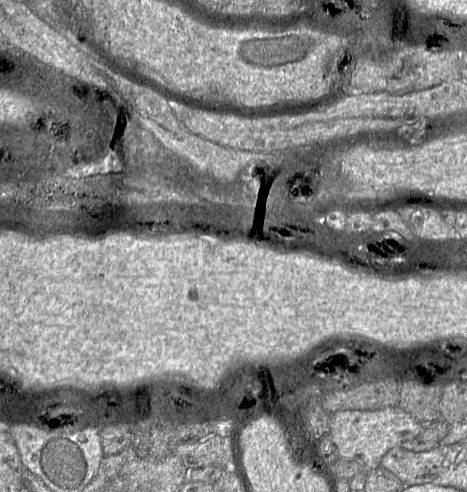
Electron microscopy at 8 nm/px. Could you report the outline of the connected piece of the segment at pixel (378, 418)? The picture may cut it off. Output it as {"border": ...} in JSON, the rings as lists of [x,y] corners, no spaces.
{"border":[[[399,406],[385,407],[377,410],[340,410],[330,416],[329,435],[337,448],[338,458],[357,461],[365,470],[373,470],[380,466],[383,456],[395,446],[417,437],[424,425],[413,418]]]}

